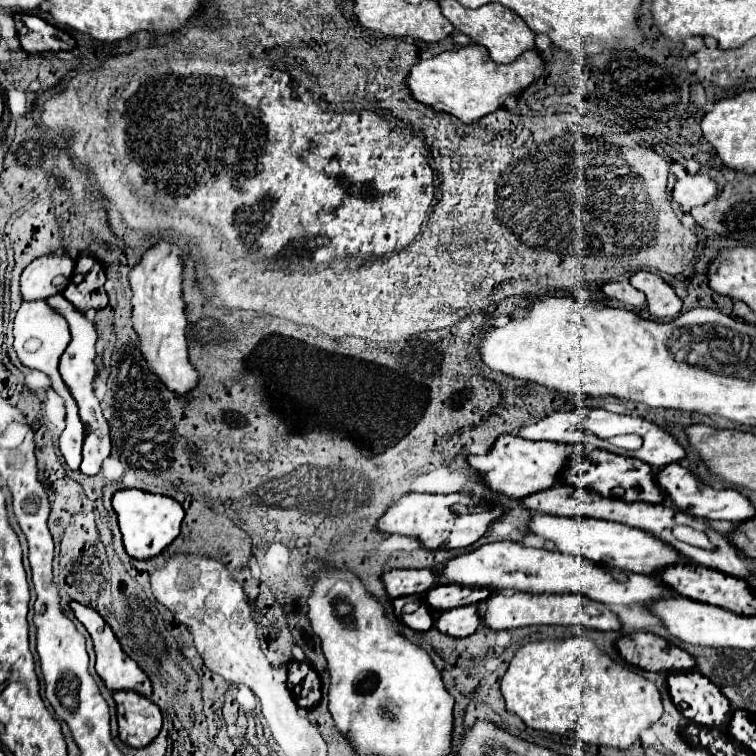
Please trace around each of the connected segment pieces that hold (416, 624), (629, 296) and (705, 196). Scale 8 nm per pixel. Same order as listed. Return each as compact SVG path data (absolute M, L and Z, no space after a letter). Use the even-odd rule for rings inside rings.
M419 596L395 598L395 600L393 600L393 612L395 612L395 616L399 618L401 624L405 624L405 626L409 626L409 628L413 628L413 630L417 630L417 632L427 632L427 630L433 626L433 620L435 620L435 614L425 606L425 602L423 602ZM413 600L419 604L417 610L411 612L411 614L405 614L405 612L403 612L403 606L405 606L407 602L413 602Z
M629 280L606 283L603 286L603 294L609 296L609 298L617 298L623 304L633 304L633 308L643 308L645 306L645 294L635 290Z
M687 174L675 182L671 196L683 210L691 210L693 206L707 204L713 194L717 194L715 180L707 174Z

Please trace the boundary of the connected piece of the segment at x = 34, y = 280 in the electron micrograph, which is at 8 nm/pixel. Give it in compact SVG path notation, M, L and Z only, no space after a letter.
M49 254L33 260L21 274L21 298L45 300L63 292L73 274L73 260L65 254Z

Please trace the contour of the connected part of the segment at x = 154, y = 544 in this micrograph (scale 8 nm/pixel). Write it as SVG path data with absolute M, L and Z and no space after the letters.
M119 490L113 496L113 508L119 516L119 528L123 534L125 550L131 558L137 560L149 560L159 556L167 546L175 542L179 536L179 526L183 522L183 508L177 500L169 496L149 494L143 490Z

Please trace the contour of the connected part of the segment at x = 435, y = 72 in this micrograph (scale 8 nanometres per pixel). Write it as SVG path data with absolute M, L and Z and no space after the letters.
M469 44L463 48L441 52L433 58L419 60L407 78L407 86L415 100L435 108L437 112L447 112L457 116L461 122L477 122L479 118L499 110L503 102L511 96L519 96L527 86L537 82L545 74L545 60L541 52L523 52L515 62L497 64L491 60L489 52L481 44Z

